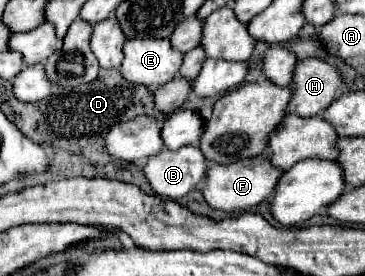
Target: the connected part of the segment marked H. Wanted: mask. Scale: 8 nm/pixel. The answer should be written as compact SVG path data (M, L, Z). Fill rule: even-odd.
M305 58L293 70L293 96L287 104L287 114L319 116L343 88L343 78L337 68L319 58Z

